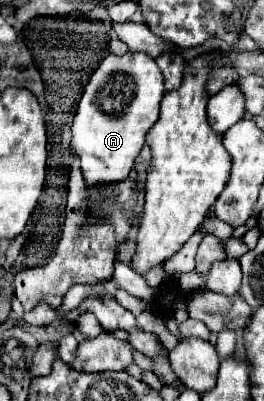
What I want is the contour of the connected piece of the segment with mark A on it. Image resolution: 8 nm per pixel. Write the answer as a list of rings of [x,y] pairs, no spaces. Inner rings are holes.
[[[125,52],[121,56],[109,54],[103,58],[99,68],[91,74],[85,92],[77,104],[73,126],[71,148],[81,160],[81,170],[87,184],[99,182],[119,182],[129,176],[135,158],[139,156],[147,130],[159,118],[159,102],[165,94],[163,72],[159,70],[155,58],[145,52]],[[107,86],[107,96],[113,96],[117,108],[113,114],[103,112],[97,98]]]

